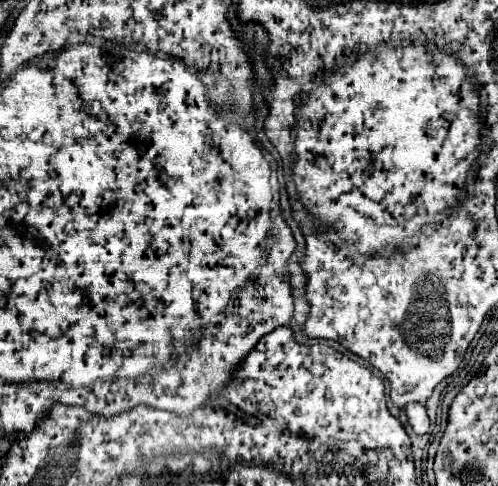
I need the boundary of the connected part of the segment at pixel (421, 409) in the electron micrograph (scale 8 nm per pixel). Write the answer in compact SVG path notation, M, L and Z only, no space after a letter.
M408 403L408 405L406 405L406 415L408 415L408 421L410 421L412 429L414 429L418 435L428 433L428 429L430 429L430 419L428 419L428 413L426 413L424 403Z

